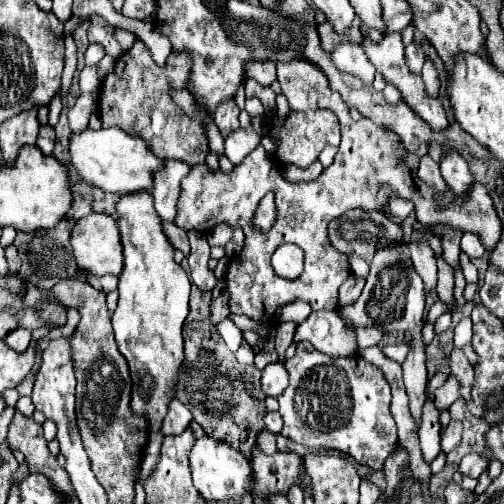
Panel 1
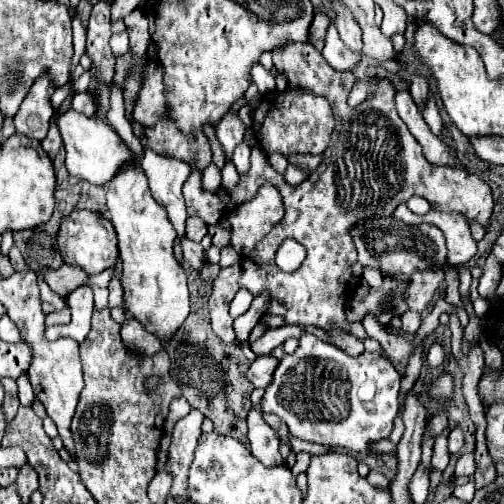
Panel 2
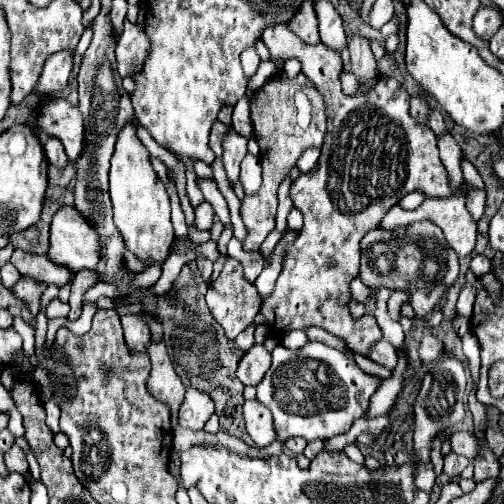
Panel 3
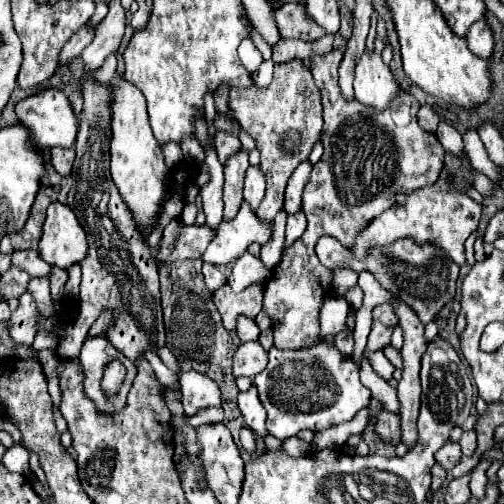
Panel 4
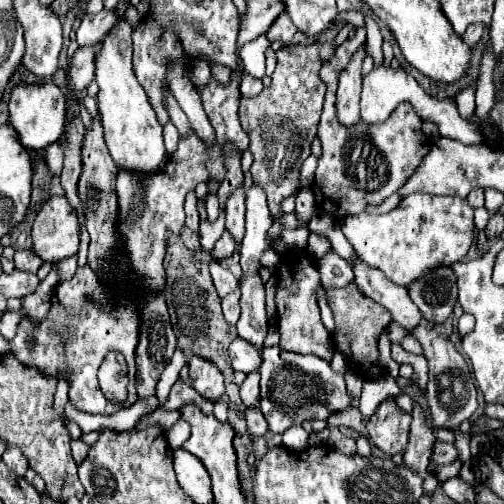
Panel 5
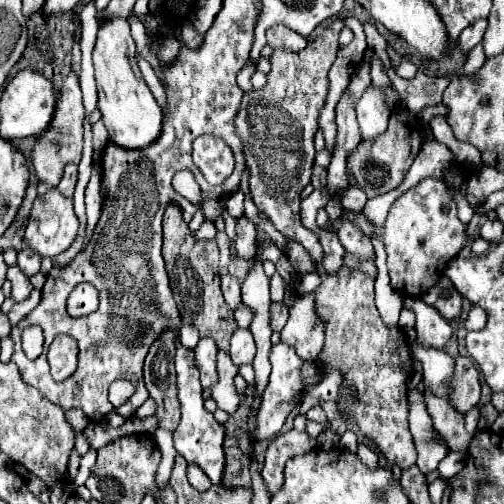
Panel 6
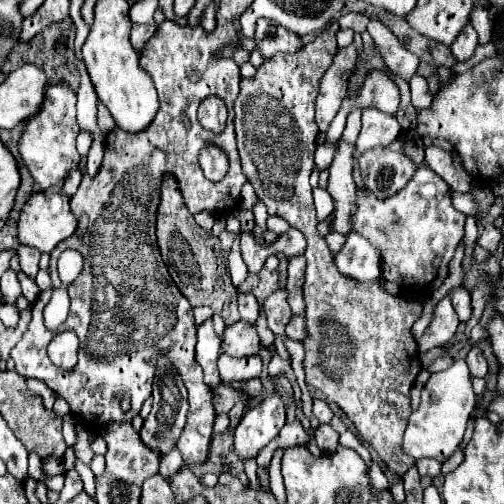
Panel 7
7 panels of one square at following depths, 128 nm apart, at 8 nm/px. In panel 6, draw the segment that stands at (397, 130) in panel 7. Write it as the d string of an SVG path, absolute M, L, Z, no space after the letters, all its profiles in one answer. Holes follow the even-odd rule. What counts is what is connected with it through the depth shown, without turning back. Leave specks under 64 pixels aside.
M370 86L356 106L362 140L374 140L382 136L388 130L388 118L391 112L384 102L384 94ZM352 186L344 193L341 199L341 205L348 211L360 212L367 200L368 198L362 189Z

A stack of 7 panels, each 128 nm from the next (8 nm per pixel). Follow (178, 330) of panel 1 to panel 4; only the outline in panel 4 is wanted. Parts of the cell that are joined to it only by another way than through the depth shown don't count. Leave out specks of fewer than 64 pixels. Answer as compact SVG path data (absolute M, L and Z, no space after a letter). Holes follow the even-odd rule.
M118 76L116 82L110 86L112 102L112 140L110 140L110 172L112 180L116 182L126 206L134 214L134 222L142 236L146 236L152 230L152 224L156 224L156 216L160 212L160 200L164 196L164 190L168 186L168 174L170 168L164 162L164 154L160 150L158 140L154 138L148 112L146 112L146 100L142 92L124 80L124 76Z

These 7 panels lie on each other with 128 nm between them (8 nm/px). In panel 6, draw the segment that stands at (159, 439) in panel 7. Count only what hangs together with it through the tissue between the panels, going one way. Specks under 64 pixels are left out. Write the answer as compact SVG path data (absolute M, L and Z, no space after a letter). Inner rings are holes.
M164 332L152 346L144 362L144 382L156 402L158 428L174 432L180 424L180 400L174 370L174 336Z

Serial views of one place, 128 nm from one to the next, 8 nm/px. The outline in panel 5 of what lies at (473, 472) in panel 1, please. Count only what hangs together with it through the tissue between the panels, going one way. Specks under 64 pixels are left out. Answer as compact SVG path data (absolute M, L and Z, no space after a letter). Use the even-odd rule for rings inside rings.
M434 442L434 452L430 458L430 464L452 464L458 458L458 452L454 448L454 444L446 444L446 442Z

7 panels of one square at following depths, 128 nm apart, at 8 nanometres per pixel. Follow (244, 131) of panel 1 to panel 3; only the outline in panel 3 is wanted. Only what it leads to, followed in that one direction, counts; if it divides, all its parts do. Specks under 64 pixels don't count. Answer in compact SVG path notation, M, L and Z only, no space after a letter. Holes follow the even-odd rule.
M248 154L242 162L242 170L240 170L240 182L244 186L244 192L248 196L256 194L262 186L262 164L260 158Z

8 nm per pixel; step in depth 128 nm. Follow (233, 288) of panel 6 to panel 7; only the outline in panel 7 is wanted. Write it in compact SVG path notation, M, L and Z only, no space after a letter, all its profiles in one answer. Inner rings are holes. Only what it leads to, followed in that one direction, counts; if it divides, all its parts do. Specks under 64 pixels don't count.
M240 292L240 296L238 296L238 310L240 310L240 318L242 320L254 324L256 318L258 318L258 314L260 314L260 304L258 304L258 300L256 300L254 294Z

